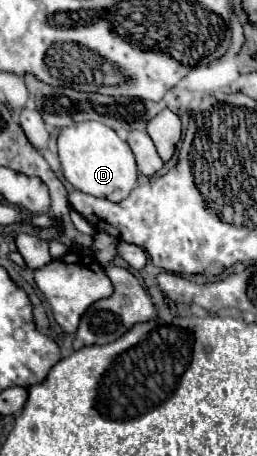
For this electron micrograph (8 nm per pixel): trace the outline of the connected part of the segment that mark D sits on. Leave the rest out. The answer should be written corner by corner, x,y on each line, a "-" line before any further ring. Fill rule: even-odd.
85,121
75,123
65,129
61,129
57,137
57,149
59,149
59,161
63,167
65,179
77,189
93,197
101,197
107,201
123,201
129,197
129,193
137,185
137,163
133,157
131,147
121,141
117,135
127,142
129,133
117,133
105,123
97,121
-
116,132
116,133
115,133

